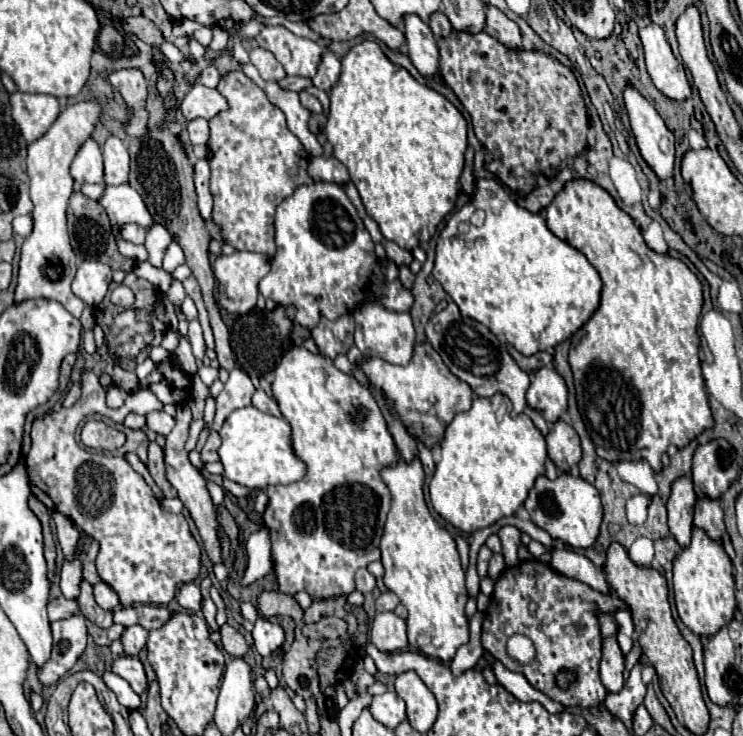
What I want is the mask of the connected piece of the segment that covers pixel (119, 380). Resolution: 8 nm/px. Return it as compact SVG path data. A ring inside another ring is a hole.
M114 366L112 378L114 378L116 384L120 384L128 394L132 394L132 392L138 390L138 378L136 378L134 372L128 372L128 370L122 370L120 366Z

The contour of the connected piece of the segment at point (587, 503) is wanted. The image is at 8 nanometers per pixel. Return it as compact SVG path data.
M562 472L556 480L548 480L544 474L538 476L534 488L524 500L524 508L536 526L544 528L552 538L562 540L570 548L590 548L598 536L602 522L602 504L598 490L582 476L572 472Z

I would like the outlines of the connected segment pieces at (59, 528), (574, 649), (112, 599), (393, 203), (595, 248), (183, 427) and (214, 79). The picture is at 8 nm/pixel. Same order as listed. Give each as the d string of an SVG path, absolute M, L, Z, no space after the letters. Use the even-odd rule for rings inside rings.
M54 512L52 520L56 524L56 536L58 536L58 542L62 546L62 552L68 558L72 558L76 554L76 542L78 542L78 536L80 536L78 528L60 512Z
M530 558L518 566L506 568L496 580L482 624L482 646L508 670L524 674L536 690L544 692L552 700L568 706L598 706L608 694L598 676L602 658L598 614L604 612L614 616L616 610L628 610L626 602L618 596L592 590L584 582L554 572L550 564ZM556 592L564 594L556 596ZM512 634L524 634L534 642L536 660L532 664L522 666L506 654L504 644ZM562 670L576 672L576 680L568 688L560 688L556 684L556 672Z
M98 582L94 586L94 598L96 598L98 606L104 608L104 610L114 610L120 604L116 592L108 584L104 584L104 582Z
M364 40L352 46L342 58L340 78L330 90L326 136L334 146L334 156L348 168L350 180L358 188L366 212L378 222L386 240L394 240L400 248L412 250L420 240L430 240L436 226L452 212L468 146L466 120L440 92L420 84L406 68L392 64L376 42Z
M570 180L554 196L546 212L546 222L550 222L548 228L580 250L602 278L600 304L590 320L574 334L584 338L568 352L578 410L586 430L594 444L606 452L610 462L648 460L652 470L660 472L660 458L668 446L682 448L694 436L714 426L698 358L698 316L704 302L702 284L682 260L650 250L630 214L592 180Z
M182 404L178 406L178 420L176 420L176 426L174 430L166 436L166 446L164 446L164 462L166 462L166 476L168 476L168 482L176 488L178 492L178 498L182 500L182 504L190 510L198 530L200 530L200 536L204 540L204 548L210 556L210 560L214 564L220 564L220 544L218 544L218 538L216 538L216 528L218 528L218 522L216 522L216 510L212 506L212 500L210 500L210 494L206 490L206 478L202 476L200 470L196 470L190 460L188 460L188 452L184 450L184 444L188 440L188 430L190 430L190 422L192 422L192 412L190 412L190 406L188 404Z
M206 66L206 68L200 72L198 82L202 82L202 84L208 86L208 88L216 88L218 82L220 82L220 72L218 72L214 66Z

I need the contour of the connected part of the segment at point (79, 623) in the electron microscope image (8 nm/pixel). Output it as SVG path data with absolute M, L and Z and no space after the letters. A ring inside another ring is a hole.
M72 614L66 620L52 622L52 636L54 646L50 660L38 666L38 678L42 686L56 684L82 656L86 648L86 618L80 614Z

